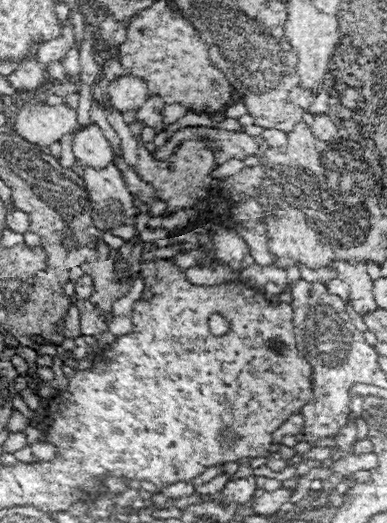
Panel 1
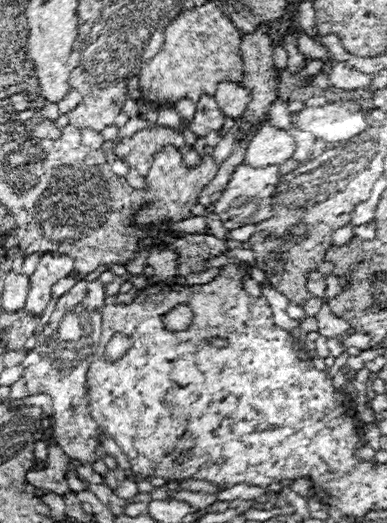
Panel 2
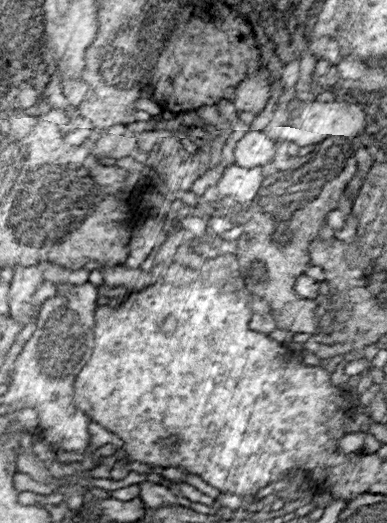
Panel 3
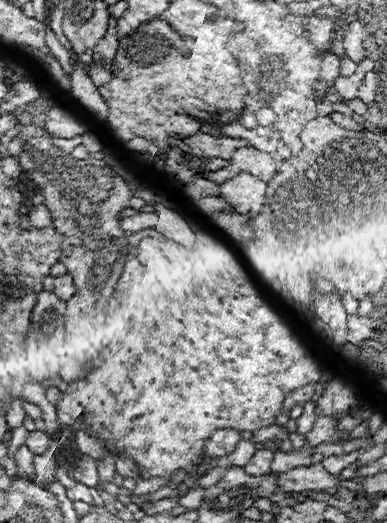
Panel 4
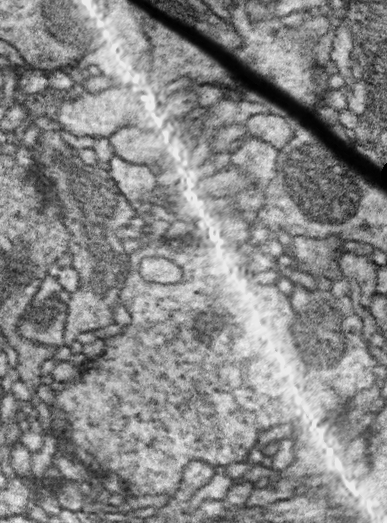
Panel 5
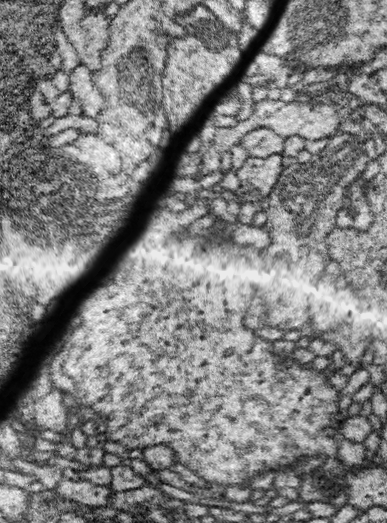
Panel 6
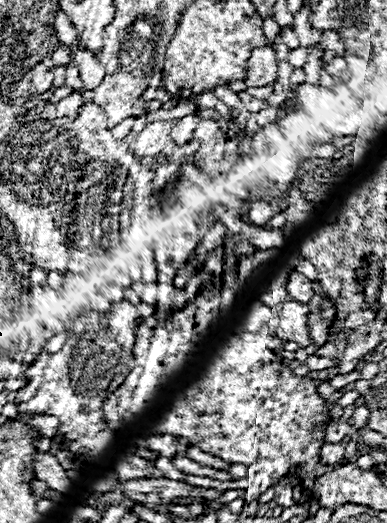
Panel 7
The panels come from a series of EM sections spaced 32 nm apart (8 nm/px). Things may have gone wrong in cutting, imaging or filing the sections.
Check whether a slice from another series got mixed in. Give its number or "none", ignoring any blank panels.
none

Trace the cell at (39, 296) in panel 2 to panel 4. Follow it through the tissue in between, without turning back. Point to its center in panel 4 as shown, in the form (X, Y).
(330, 309)

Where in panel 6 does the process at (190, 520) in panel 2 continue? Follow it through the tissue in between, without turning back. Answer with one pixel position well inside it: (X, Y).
(122, 478)

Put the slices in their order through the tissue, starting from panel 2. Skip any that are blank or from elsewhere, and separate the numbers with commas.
2, 1, 3, 7, 6, 4, 5

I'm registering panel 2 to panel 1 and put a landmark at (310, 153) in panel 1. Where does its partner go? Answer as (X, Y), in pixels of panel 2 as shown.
(59, 150)

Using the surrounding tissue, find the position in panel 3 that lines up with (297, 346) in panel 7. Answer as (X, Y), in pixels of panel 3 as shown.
(306, 336)

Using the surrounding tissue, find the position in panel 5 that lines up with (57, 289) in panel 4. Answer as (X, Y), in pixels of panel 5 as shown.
(62, 280)

